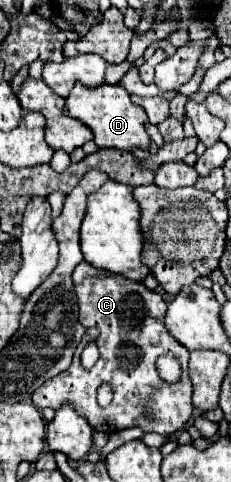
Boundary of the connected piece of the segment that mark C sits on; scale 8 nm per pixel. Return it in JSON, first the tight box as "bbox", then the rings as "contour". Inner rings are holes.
{"bbox":[31,261,193,435],"contour":[[[87,261],[75,267],[71,279],[79,299],[79,323],[85,329],[97,329],[99,335],[95,339],[91,335],[83,337],[83,341],[77,345],[71,367],[61,375],[47,379],[31,395],[33,403],[41,409],[57,409],[61,403],[73,403],[73,407],[77,407],[77,413],[89,421],[91,429],[101,433],[115,433],[135,425],[139,425],[143,431],[161,435],[179,431],[189,421],[193,411],[193,387],[187,375],[189,351],[165,329],[165,299],[139,281],[97,269]],[[89,343],[95,343],[99,347],[99,361],[93,369],[83,369],[81,351]],[[167,353],[177,357],[181,363],[181,377],[175,383],[163,381],[157,371],[157,359]],[[105,381],[113,387],[113,401],[107,407],[101,407],[97,403],[97,387]]]}

